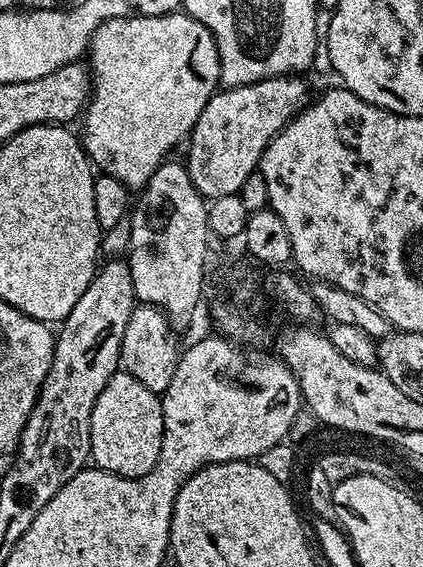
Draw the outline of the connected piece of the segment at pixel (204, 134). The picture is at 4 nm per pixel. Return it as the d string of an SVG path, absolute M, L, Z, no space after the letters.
M279 75L252 85L235 85L223 88L223 93L218 93L209 98L188 134L190 150L184 156L186 173L195 193L204 199L217 199L234 194L241 194L242 187L250 175L259 168L264 139L275 136L295 112L295 105L302 93L299 78L294 75Z

